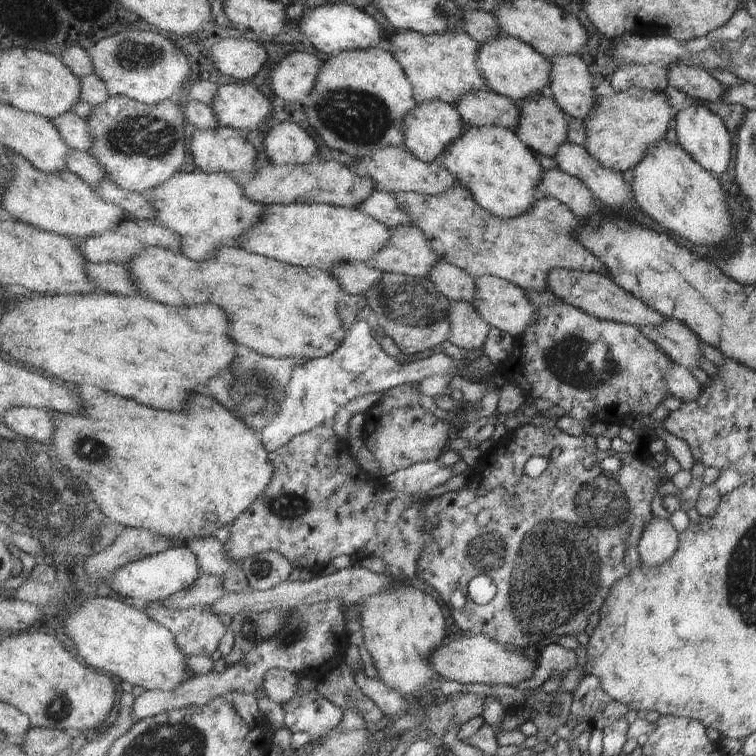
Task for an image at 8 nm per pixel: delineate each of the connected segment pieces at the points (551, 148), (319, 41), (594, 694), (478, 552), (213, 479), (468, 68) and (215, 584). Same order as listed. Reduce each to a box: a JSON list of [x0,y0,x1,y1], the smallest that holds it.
[[516,93,566,158],[294,2,383,55],[566,675,628,739],[417,414,662,650],[51,394,274,544],[389,29,488,106],[163,574,229,609]]

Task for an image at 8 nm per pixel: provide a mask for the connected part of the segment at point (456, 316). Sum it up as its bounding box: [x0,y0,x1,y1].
[448,301,491,350]

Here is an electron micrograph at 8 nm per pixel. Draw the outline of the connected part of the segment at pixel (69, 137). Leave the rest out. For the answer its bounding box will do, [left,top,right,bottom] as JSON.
[52,111,93,151]

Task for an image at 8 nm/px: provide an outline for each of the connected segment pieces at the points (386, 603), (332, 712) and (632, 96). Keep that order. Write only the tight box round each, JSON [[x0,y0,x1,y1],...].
[[360,582,447,697],[283,687,344,739],[581,88,673,173]]

